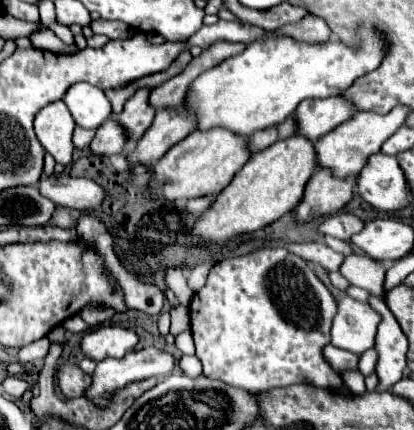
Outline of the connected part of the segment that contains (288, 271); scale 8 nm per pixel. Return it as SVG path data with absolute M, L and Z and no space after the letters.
M257 248L249 254L227 258L215 264L207 276L205 286L193 294L189 304L189 316L197 348L195 356L201 360L203 374L207 378L221 380L251 394L265 392L275 386L299 384L299 380L309 380L313 386L333 390L343 386L343 380L331 368L327 368L327 360L323 358L323 346L331 340L329 330L335 312L337 302L331 290L315 276L315 272L303 258L293 256L285 248Z

